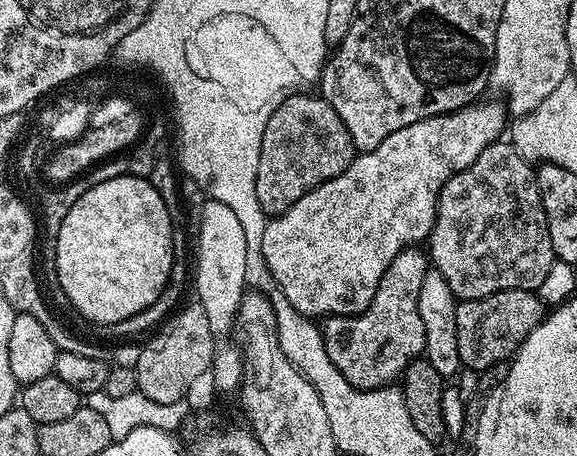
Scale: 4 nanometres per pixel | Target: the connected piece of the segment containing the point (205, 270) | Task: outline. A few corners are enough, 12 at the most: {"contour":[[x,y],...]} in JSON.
{"contour":[[205,201],[196,246],[198,305],[231,335],[246,293],[247,232]]}

